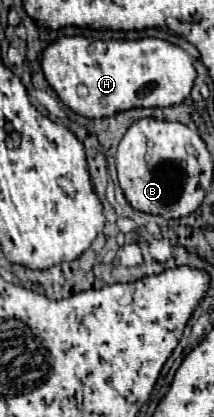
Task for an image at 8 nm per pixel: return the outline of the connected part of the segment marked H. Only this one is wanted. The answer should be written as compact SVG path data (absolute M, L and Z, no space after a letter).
M60 37L42 55L48 85L74 113L88 119L110 117L136 107L180 105L192 91L196 69L190 55L162 39L90 41L86 37Z

